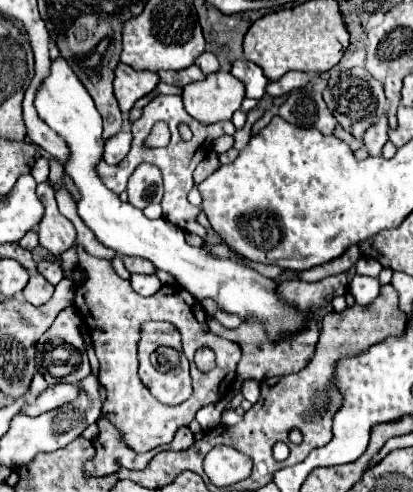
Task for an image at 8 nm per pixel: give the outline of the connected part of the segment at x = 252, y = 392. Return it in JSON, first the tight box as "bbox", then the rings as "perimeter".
{"bbox":[242,380,260,404],"perimeter":[[[246,380],[242,394],[244,394],[246,400],[250,400],[254,404],[258,400],[258,394],[260,394],[260,382],[258,380]]]}

